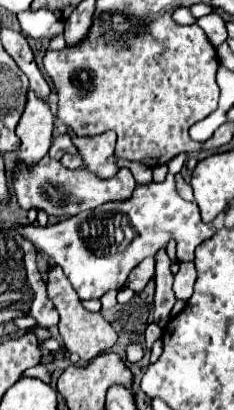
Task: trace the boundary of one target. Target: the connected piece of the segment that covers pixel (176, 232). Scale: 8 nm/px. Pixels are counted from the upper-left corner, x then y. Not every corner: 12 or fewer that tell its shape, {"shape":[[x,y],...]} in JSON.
{"shape":[[162,184],[54,226],[16,230],[82,300],[120,290],[170,238],[178,262],[216,234]]}

